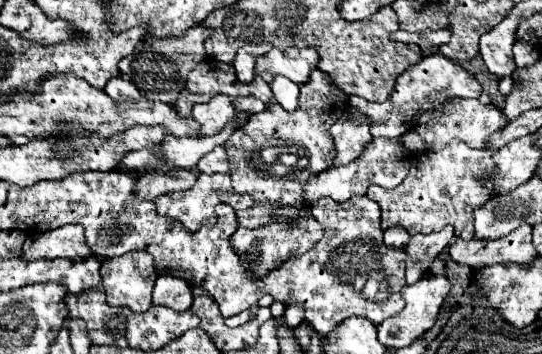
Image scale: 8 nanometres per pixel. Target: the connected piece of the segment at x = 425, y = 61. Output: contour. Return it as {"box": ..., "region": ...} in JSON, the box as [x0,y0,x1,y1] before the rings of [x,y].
{"box":[349,53,481,138],"region":[[[439,53],[425,56],[423,59],[411,66],[405,74],[401,74],[395,82],[393,94],[377,104],[377,102],[369,102],[363,100],[359,96],[351,96],[349,102],[353,108],[361,110],[365,116],[369,116],[371,122],[371,136],[387,136],[387,138],[397,138],[407,130],[413,130],[413,122],[417,122],[417,118],[425,112],[431,110],[435,106],[441,106],[441,102],[445,102],[445,98],[479,98],[481,96],[481,84],[469,74],[458,63],[455,63]]]}

